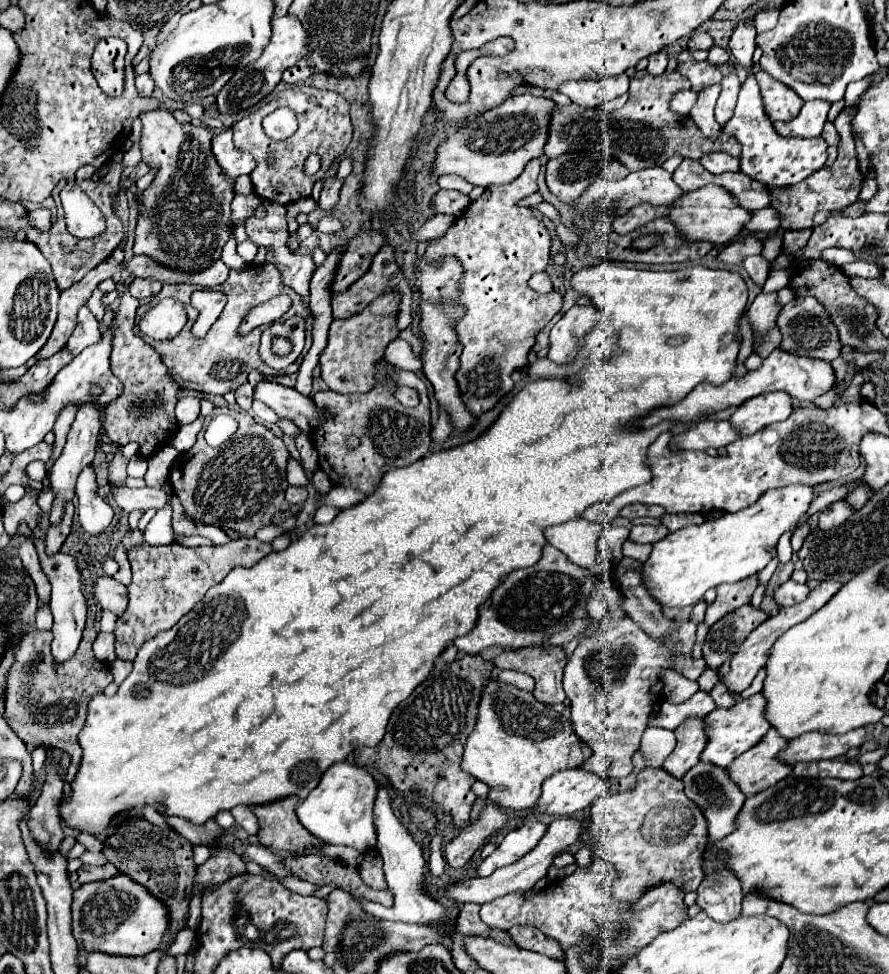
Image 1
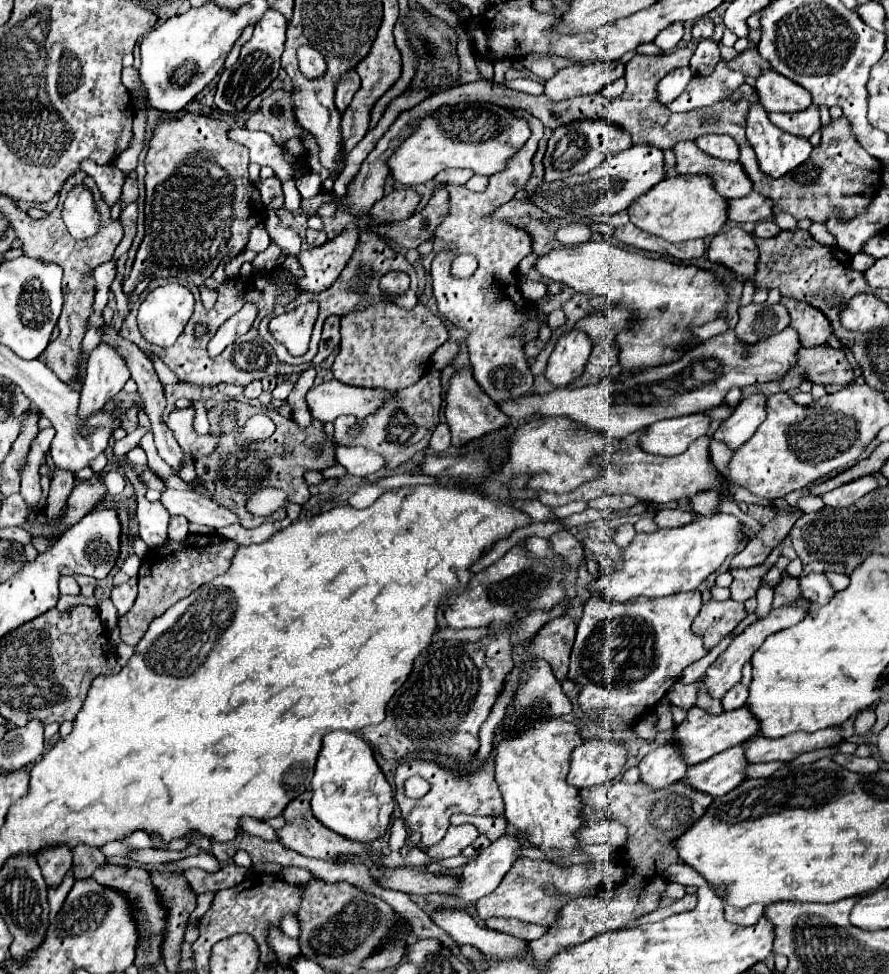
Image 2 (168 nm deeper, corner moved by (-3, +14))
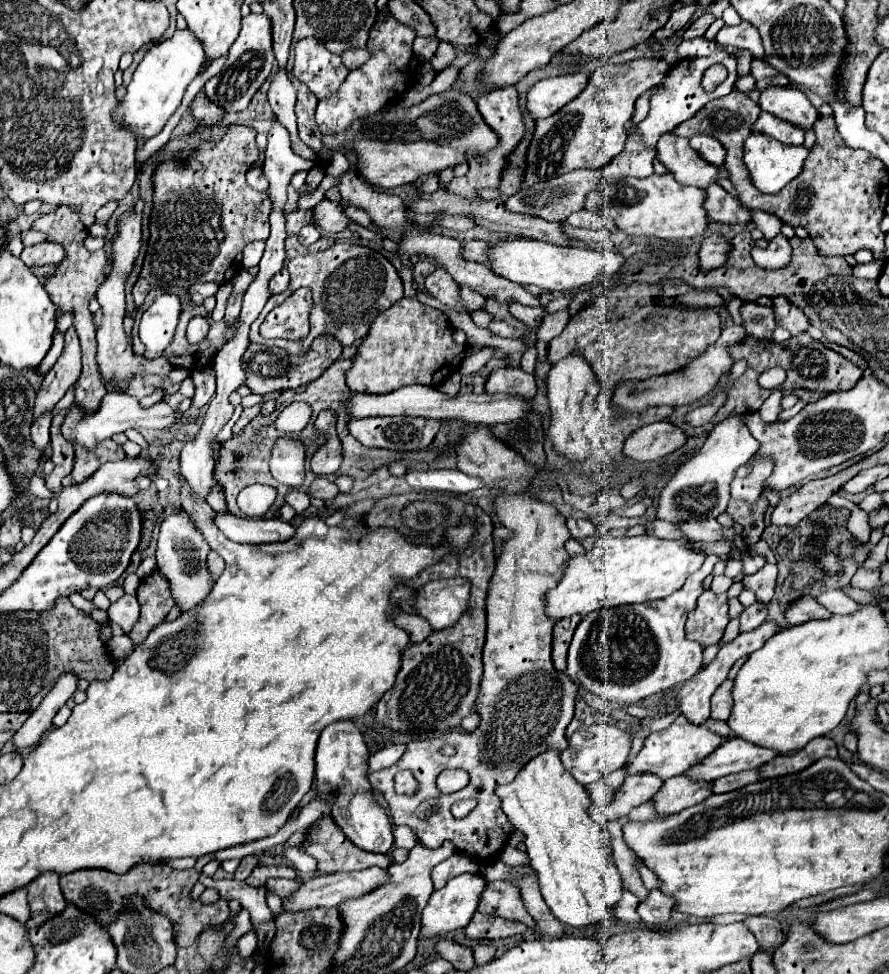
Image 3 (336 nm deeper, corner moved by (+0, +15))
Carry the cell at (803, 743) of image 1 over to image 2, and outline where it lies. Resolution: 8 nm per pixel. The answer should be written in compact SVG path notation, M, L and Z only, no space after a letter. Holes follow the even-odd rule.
M822 729L818 733L792 733L780 739L766 739L762 735L752 735L744 747L744 759L748 763L764 763L764 761L790 761L806 751L832 747L842 741L840 729Z

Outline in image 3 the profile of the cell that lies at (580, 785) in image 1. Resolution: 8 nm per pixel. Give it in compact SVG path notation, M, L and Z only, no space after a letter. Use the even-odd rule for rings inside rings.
M593 722L589 726L581 726L569 738L569 746L561 752L561 760L563 760L563 766L571 772L571 776L579 784L587 786L587 784L601 780L603 776L619 770L627 760L629 748L631 748L631 738L627 732L619 730L611 722Z

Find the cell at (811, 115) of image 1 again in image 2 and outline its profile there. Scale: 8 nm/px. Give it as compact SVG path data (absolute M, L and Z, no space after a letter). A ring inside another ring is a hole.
M812 105L812 109L806 109L802 113L768 113L768 119L782 131L806 139L822 127L816 105Z

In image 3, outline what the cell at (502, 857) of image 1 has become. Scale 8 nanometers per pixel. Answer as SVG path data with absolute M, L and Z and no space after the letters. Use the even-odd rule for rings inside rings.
M461 874L453 880L449 880L441 890L435 890L423 910L423 918L421 918L421 936L425 938L437 938L437 936L445 936L447 932L453 932L455 928L465 928L471 920L471 916L475 914L479 900L481 900L481 892L485 892L487 888L487 880L481 874Z

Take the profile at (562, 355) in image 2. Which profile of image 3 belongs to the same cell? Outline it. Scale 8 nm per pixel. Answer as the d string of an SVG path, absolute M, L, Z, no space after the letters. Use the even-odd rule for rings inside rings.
M571 352L571 356L565 356L563 360L555 362L547 374L545 390L551 406L551 428L549 428L549 440L553 442L553 448L561 454L565 454L569 460L585 460L591 456L591 446L583 434L583 424L591 416L595 408L595 398L599 394L599 382L579 352Z

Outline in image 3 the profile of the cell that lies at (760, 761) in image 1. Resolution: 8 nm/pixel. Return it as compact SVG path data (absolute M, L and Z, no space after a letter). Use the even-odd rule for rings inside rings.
M679 774L671 780L665 780L663 788L653 800L655 800L657 812L675 814L675 812L681 812L683 808L701 804L711 794L713 794L713 782L697 784L697 780L691 780L687 774Z

